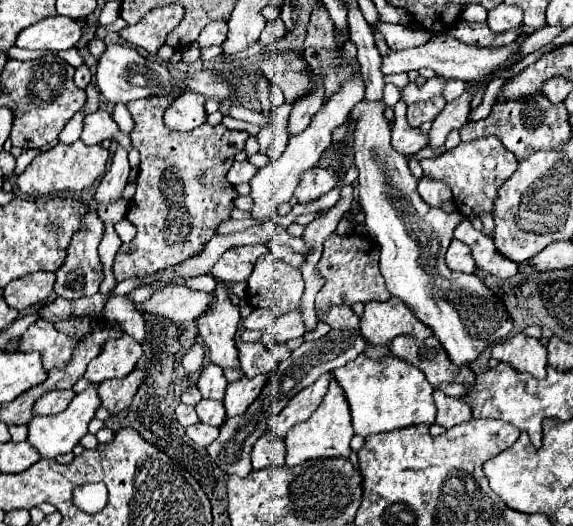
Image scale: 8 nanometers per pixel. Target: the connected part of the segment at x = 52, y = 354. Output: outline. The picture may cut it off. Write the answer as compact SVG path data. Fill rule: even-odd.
M39 319L25 331L21 351L39 351L43 357L43 367L51 371L55 367L61 369L69 363L77 341L79 339L71 339L69 335L59 333L53 323Z

